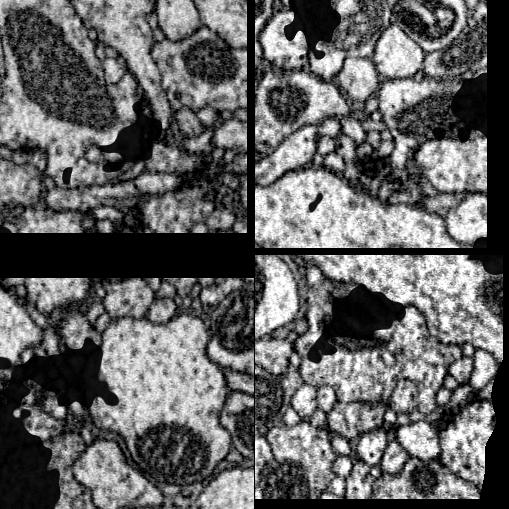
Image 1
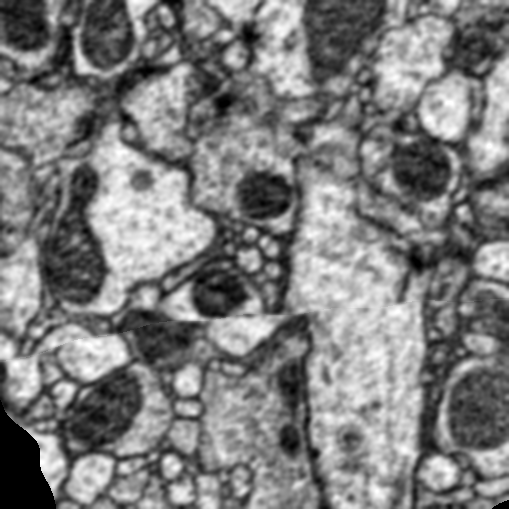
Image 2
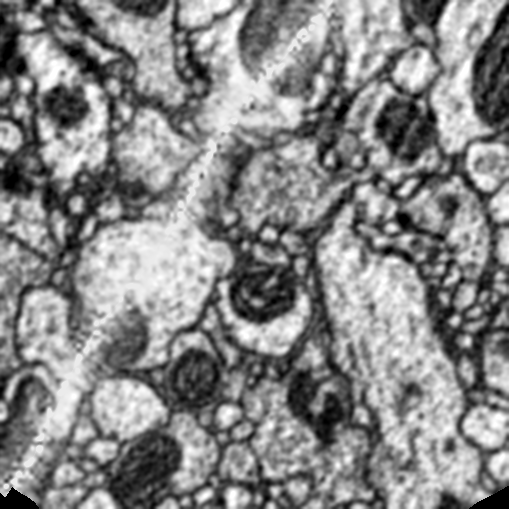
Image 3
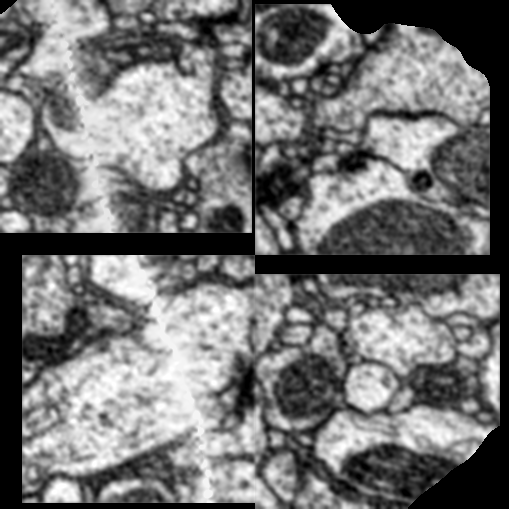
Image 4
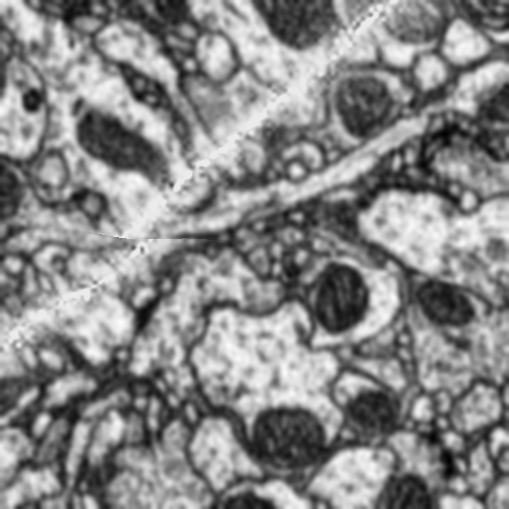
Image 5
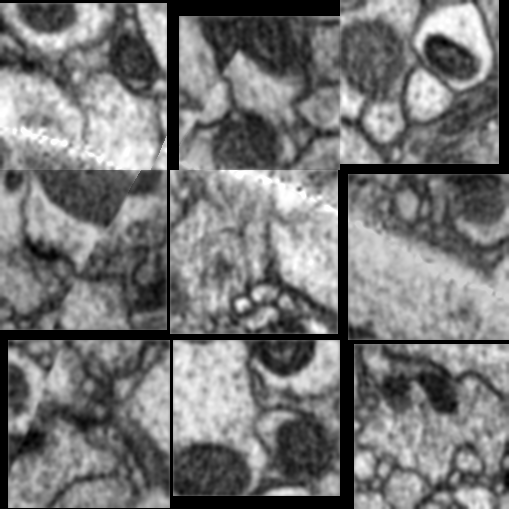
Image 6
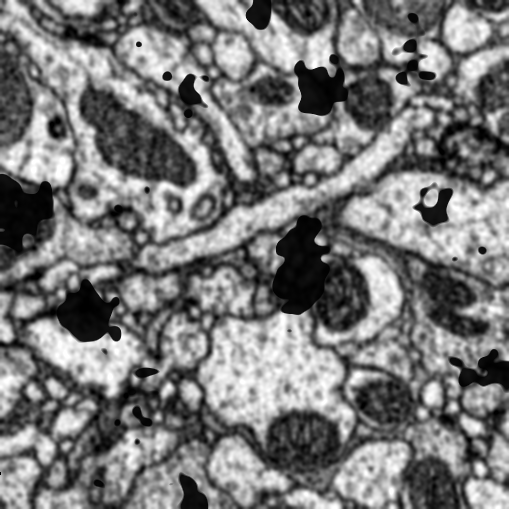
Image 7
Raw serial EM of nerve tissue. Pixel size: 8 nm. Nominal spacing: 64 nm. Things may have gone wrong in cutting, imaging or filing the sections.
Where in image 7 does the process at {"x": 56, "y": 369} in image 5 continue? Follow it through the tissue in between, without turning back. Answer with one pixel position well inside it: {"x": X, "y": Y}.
{"x": 55, "y": 388}

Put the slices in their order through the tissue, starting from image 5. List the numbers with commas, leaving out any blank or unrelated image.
5, 7, 1, 3, 6, 4, 2

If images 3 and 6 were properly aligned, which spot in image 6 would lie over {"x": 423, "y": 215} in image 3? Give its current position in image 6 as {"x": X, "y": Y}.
{"x": 310, "y": 173}

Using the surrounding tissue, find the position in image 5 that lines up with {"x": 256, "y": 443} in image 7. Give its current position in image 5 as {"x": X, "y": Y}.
{"x": 238, "y": 434}

